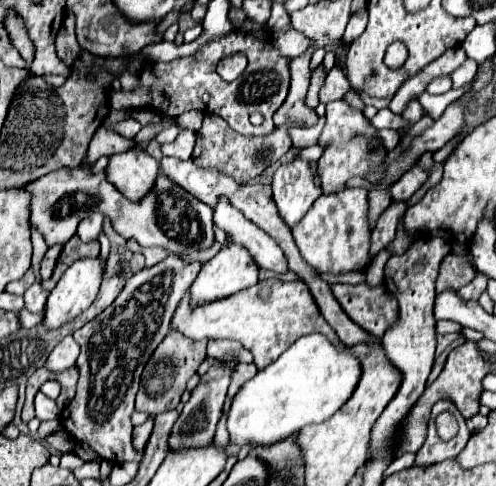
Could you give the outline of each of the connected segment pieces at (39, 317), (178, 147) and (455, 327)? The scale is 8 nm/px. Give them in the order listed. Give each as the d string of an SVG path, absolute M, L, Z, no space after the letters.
M20 310L20 324L22 324L22 328L32 328L32 326L40 324L42 320L44 320L44 312L32 314L28 310Z
M180 132L178 138L172 144L162 146L162 152L164 152L164 156L174 156L178 160L188 160L192 156L194 142L196 142L196 136L192 132Z
M440 320L436 322L436 333L438 334L449 334L449 333L460 333L462 326L451 320Z

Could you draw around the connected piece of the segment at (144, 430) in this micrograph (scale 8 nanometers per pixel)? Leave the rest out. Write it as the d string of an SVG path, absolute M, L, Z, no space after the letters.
M148 418L148 420L146 420L144 424L140 424L140 426L134 426L134 446L136 446L138 450L142 450L142 448L146 446L146 442L148 442L150 434L152 434L152 418Z

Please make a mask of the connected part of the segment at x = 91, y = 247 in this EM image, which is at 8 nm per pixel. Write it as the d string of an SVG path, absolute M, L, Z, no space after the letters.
M74 236L72 240L68 240L60 252L58 264L54 268L54 274L42 282L42 286L46 290L52 290L56 286L56 282L60 280L60 276L64 274L64 270L76 260L76 258L88 258L88 256L98 256L100 254L100 244L96 240L92 242L82 242L78 236Z

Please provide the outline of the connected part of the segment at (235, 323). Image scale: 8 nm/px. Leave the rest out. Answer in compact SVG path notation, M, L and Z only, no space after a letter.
M268 278L250 286L248 290L236 292L232 296L214 302L204 302L198 306L190 306L190 290L186 290L184 298L180 300L172 316L172 330L192 340L204 340L204 338L236 340L246 350L252 352L258 370L272 364L290 344L294 344L300 338L300 332L322 332L338 348L344 348L344 344L336 338L336 332L330 330L328 322L324 322L316 306L312 306L312 298L308 298L308 286L304 286L304 282L298 280L280 282L276 278Z

